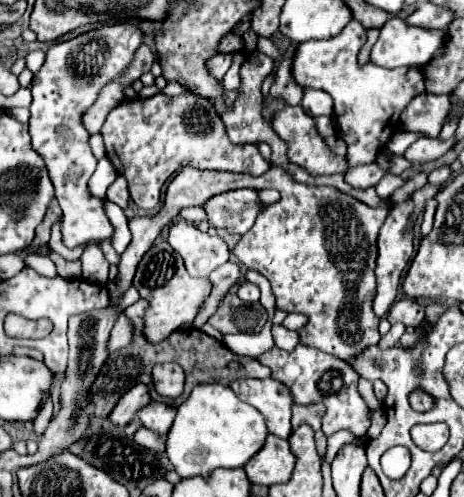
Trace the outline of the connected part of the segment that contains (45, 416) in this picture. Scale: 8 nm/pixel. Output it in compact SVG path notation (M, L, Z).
M47 396L45 402L43 402L43 406L41 406L41 410L39 410L39 414L37 414L37 418L33 420L35 422L35 433L37 436L40 437L45 432L51 416L53 416L53 404L51 404L51 398Z

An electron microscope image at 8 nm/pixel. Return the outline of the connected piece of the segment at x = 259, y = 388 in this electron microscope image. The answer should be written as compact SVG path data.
M233 380L229 388L235 392L235 396L251 406L255 406L267 422L267 430L279 438L289 438L291 434L291 406L293 398L289 390L273 380Z

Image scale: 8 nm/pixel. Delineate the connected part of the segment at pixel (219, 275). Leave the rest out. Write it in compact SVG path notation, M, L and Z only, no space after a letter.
M231 262L219 266L215 272L209 274L209 282L211 282L213 288L211 288L211 294L207 296L207 302L203 302L203 310L199 310L199 314L197 314L195 320L193 320L195 328L201 328L201 326L207 322L207 318L209 318L211 314L215 314L221 296L223 296L233 284L237 284L239 278L241 278L239 266L237 266L237 264L231 264Z

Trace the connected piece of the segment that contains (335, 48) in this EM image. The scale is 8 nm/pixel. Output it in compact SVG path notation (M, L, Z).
M351 20L337 36L329 40L309 40L297 44L291 62L291 76L297 86L323 90L335 100L335 118L339 136L347 142L349 166L375 162L377 152L399 130L399 116L405 106L411 98L425 92L425 80L419 68L387 70L373 64L359 66L357 54L365 44L365 32L367 30L357 20Z

